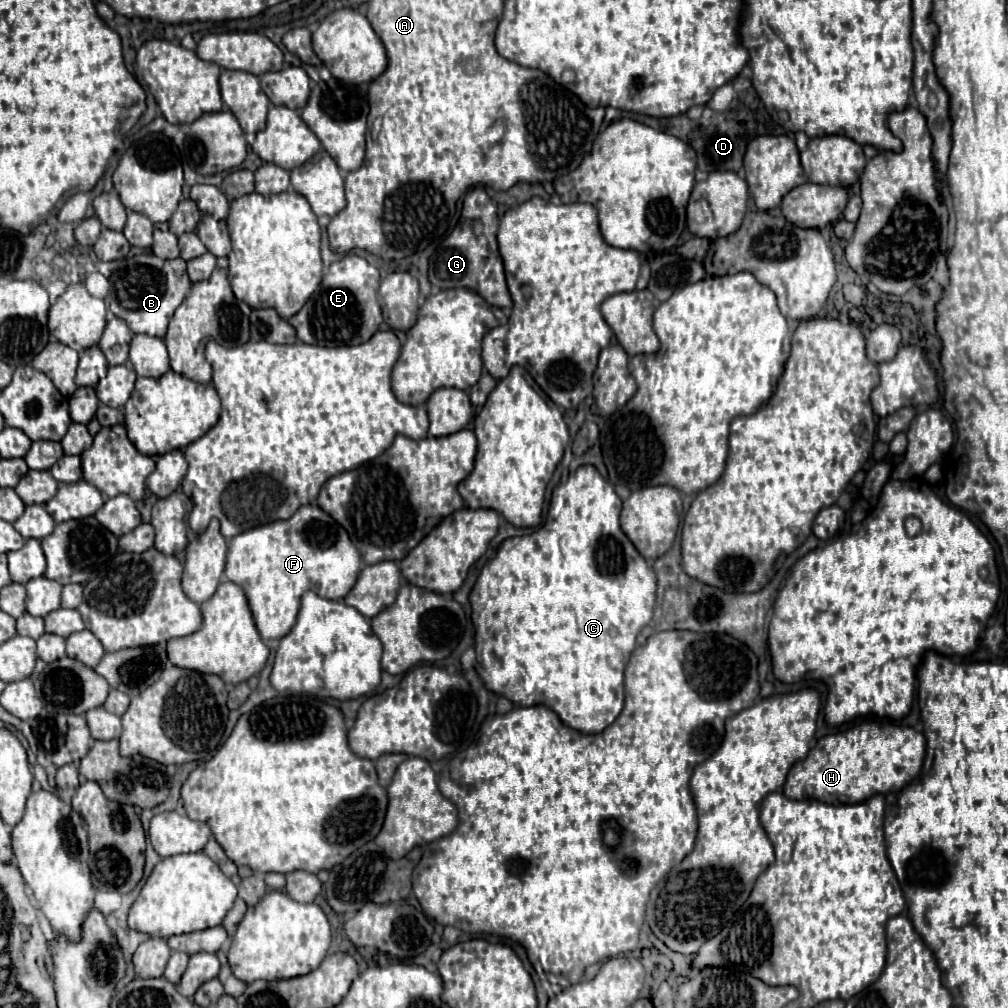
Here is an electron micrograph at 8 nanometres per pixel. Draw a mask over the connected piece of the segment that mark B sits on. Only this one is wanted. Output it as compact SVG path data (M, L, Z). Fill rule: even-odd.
M146 252L124 258L120 262L120 268L110 276L110 292L104 302L118 318L128 324L132 332L144 332L148 336L164 338L174 310L184 302L190 286L192 282L186 274L186 262L182 258L160 260L152 252Z

